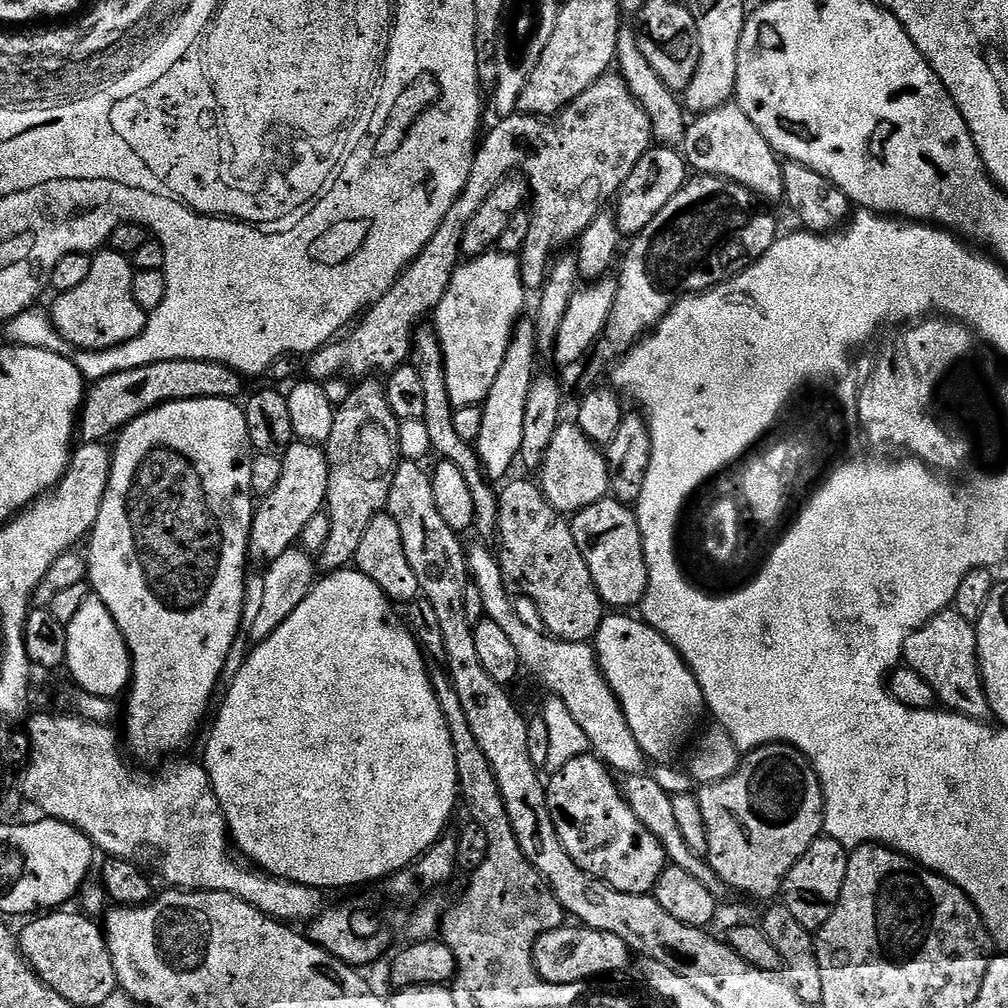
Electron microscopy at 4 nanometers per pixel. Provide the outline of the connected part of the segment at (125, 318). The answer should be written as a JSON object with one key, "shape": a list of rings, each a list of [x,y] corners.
{"shape":[[[100,250],[92,256],[90,275],[74,290],[66,290],[55,297],[50,315],[58,334],[79,351],[101,352],[130,342],[144,332],[148,316],[134,302],[132,274],[134,264],[129,257],[111,250]]]}

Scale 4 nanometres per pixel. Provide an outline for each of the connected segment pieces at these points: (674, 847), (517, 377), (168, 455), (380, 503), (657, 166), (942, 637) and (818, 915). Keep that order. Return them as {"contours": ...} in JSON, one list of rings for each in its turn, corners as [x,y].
{"contours":[[[[631,773],[623,783],[622,790],[625,794],[625,800],[634,810],[639,820],[648,830],[660,837],[661,843],[664,845],[665,853],[672,864],[682,867],[682,870],[688,870],[695,874],[700,882],[704,882],[710,888],[710,894],[716,897],[717,903],[715,910],[715,918],[713,925],[720,927],[721,931],[727,932],[733,929],[734,926],[746,925],[753,923],[755,919],[753,910],[738,902],[724,902],[726,890],[728,891],[727,883],[721,878],[713,865],[702,862],[702,859],[697,853],[693,852],[688,843],[684,840],[681,829],[677,824],[677,819],[674,816],[674,808],[672,804],[671,795],[665,791],[658,783],[655,777],[651,775],[646,776],[646,773]]],[[[526,320],[519,321],[513,332],[508,353],[505,354],[505,360],[502,362],[501,370],[498,372],[498,376],[495,378],[494,384],[488,392],[487,399],[482,404],[484,409],[482,430],[478,434],[478,438],[474,441],[475,450],[480,456],[483,469],[489,477],[494,478],[494,476],[504,475],[504,477],[507,477],[509,475],[507,472],[511,470],[512,463],[517,463],[523,440],[523,418],[526,415],[528,392],[531,390],[534,381],[532,367],[536,364],[536,355],[538,355],[538,349],[536,346],[535,323],[530,320],[528,322]]],[[[205,398],[205,400],[172,400],[168,404],[161,404],[159,408],[152,408],[149,412],[143,412],[136,420],[131,420],[129,424],[125,424],[119,433],[116,448],[112,452],[112,462],[108,469],[108,489],[104,495],[104,501],[100,507],[100,513],[96,519],[96,525],[93,526],[90,533],[90,541],[92,540],[92,549],[86,552],[87,559],[87,579],[90,581],[91,591],[102,602],[106,602],[106,606],[110,610],[110,614],[114,618],[114,622],[118,622],[118,630],[122,630],[122,634],[128,643],[128,649],[132,652],[132,679],[130,681],[130,691],[128,696],[128,742],[138,752],[144,754],[160,754],[162,752],[176,752],[188,740],[188,735],[195,730],[200,724],[200,719],[204,716],[204,711],[208,708],[208,703],[212,700],[212,695],[216,692],[216,683],[219,682],[220,676],[225,675],[227,666],[227,658],[231,652],[233,644],[237,643],[238,635],[242,632],[244,591],[246,581],[246,571],[244,567],[249,567],[248,558],[248,539],[250,538],[250,530],[252,529],[252,518],[254,515],[254,493],[252,491],[252,458],[254,449],[252,441],[248,439],[248,427],[246,426],[246,418],[244,417],[244,409],[239,403],[231,400],[221,400],[220,398]]],[[[376,378],[363,381],[361,388],[356,388],[344,401],[339,401],[334,418],[334,430],[326,442],[328,454],[328,498],[326,515],[330,520],[330,534],[323,548],[318,552],[318,568],[321,573],[339,572],[347,569],[355,561],[358,545],[362,542],[362,534],[366,534],[366,526],[370,526],[373,518],[381,515],[388,507],[390,486],[396,477],[396,465],[401,463],[400,425],[401,420],[394,414],[386,395],[386,388]]],[[[653,146],[648,153],[630,170],[630,178],[620,187],[614,200],[614,215],[616,225],[625,237],[634,238],[647,224],[654,222],[654,218],[678,194],[689,179],[690,165],[683,155],[672,146]]],[[[945,610],[927,620],[915,632],[903,637],[903,663],[914,669],[936,691],[936,699],[953,713],[983,721],[989,715],[988,699],[980,677],[980,659],[976,653],[976,630],[973,621],[955,610]]],[[[824,834],[810,846],[810,850],[806,850],[806,854],[802,854],[802,858],[798,858],[798,862],[792,867],[790,874],[785,876],[782,889],[783,907],[788,908],[790,914],[794,914],[794,918],[798,918],[798,922],[802,922],[804,928],[818,930],[830,918],[832,907],[842,894],[842,882],[846,882],[846,866],[849,855],[849,849],[839,841],[832,839],[831,836]]]]}

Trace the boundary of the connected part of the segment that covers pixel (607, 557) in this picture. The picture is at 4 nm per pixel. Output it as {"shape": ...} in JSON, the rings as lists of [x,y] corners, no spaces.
{"shape":[[[605,498],[598,501],[594,505],[594,512],[600,516],[608,516],[608,529],[592,545],[587,545],[584,557],[588,563],[588,569],[594,578],[596,589],[609,609],[632,610],[635,604],[637,607],[643,601],[644,591],[648,588],[648,567],[644,553],[644,539],[640,533],[640,524],[636,521],[636,513],[615,498]]]}

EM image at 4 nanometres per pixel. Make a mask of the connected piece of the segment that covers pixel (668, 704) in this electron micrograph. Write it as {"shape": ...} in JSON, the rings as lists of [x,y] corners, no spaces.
{"shape":[[[632,614],[605,615],[596,631],[594,647],[600,669],[616,691],[641,748],[653,748],[660,756],[674,755],[676,747],[691,734],[700,711],[706,708],[704,691],[680,651],[657,628],[651,628],[643,619],[635,620]]]}

